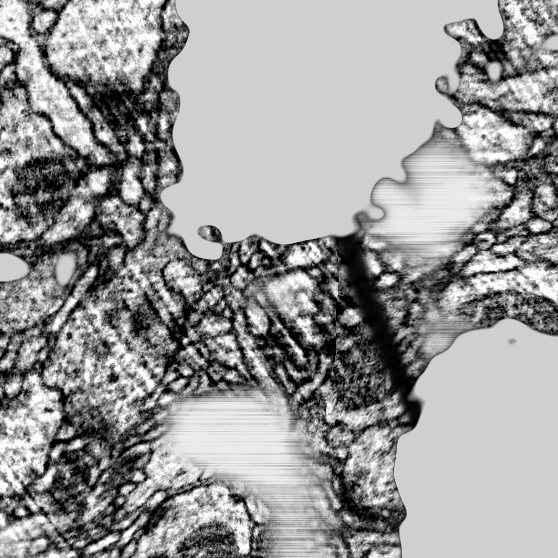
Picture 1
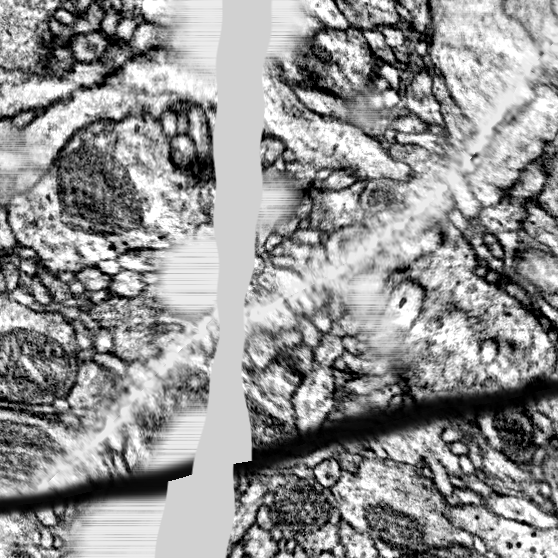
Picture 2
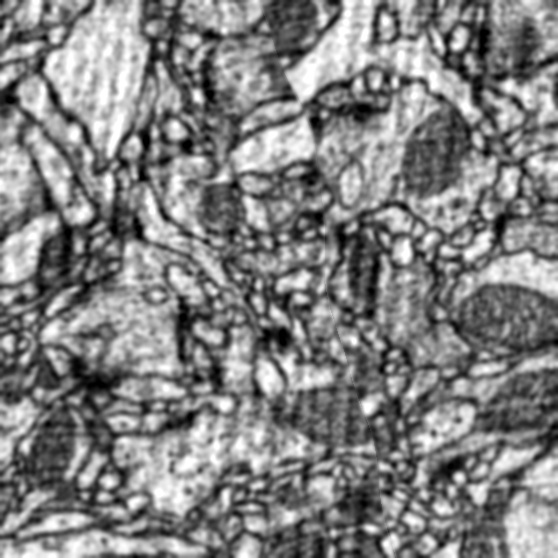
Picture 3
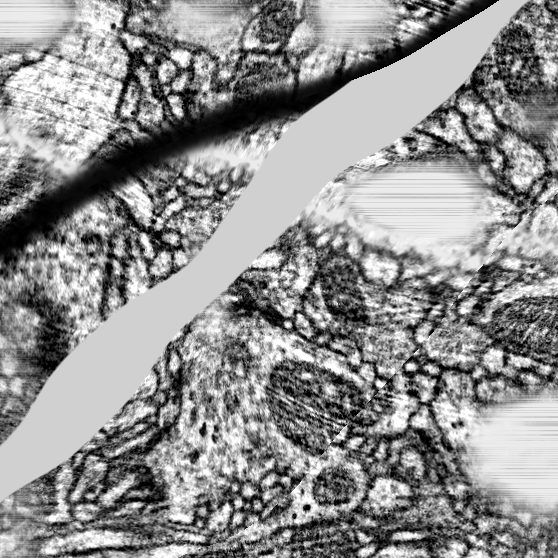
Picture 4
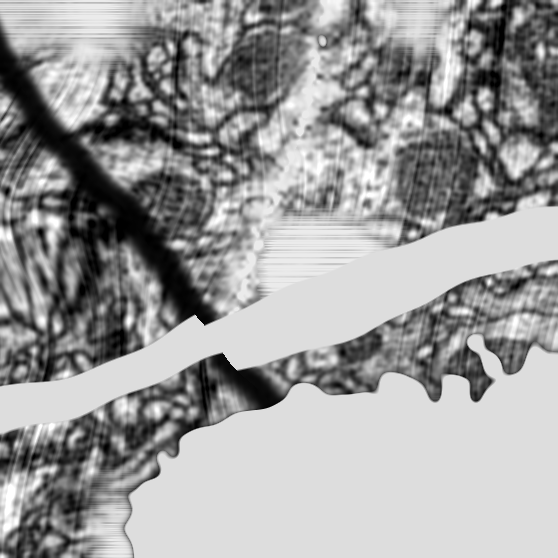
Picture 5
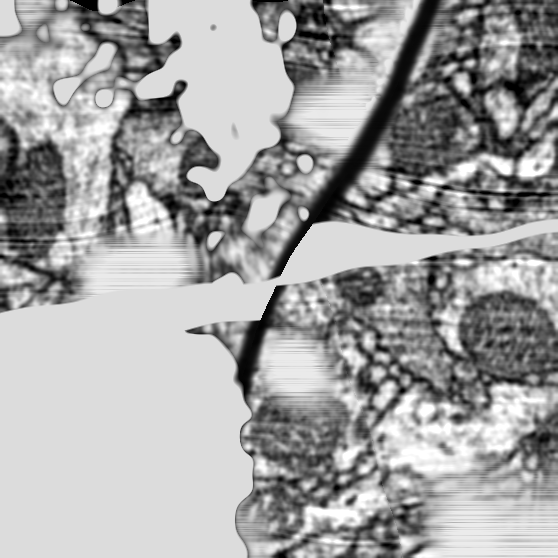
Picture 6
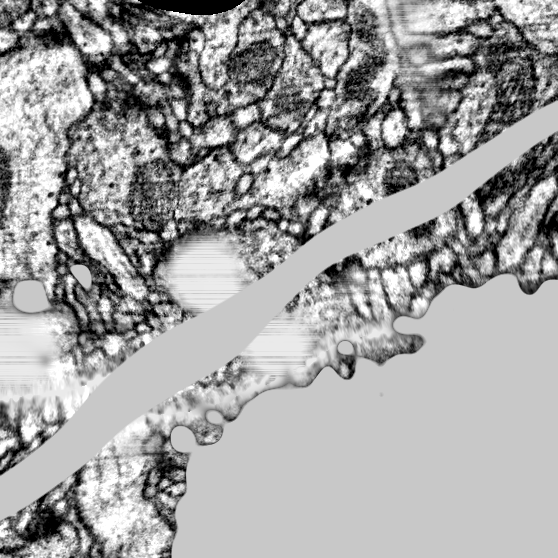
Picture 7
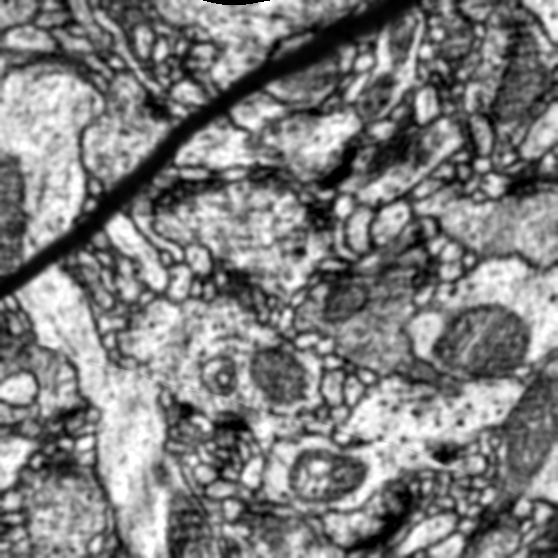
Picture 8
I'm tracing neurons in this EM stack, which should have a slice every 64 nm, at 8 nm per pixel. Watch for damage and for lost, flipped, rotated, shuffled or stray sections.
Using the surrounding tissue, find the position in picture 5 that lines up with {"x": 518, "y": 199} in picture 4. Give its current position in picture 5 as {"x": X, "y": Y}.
{"x": 514, "y": 179}

